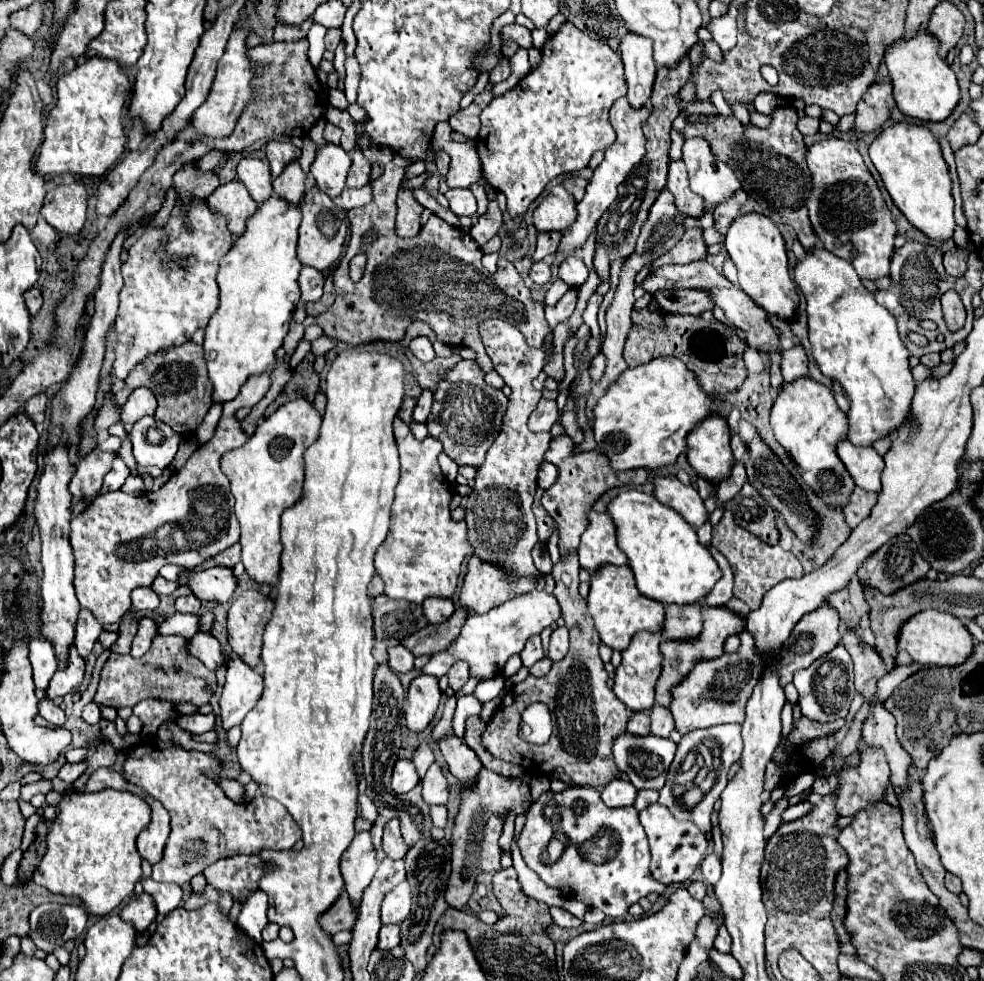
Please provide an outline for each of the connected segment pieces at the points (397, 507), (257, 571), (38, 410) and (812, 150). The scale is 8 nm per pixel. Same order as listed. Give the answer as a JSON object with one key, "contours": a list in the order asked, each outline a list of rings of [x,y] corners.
{"contours":[[[[400,418],[394,420],[394,436],[400,450],[400,482],[396,486],[396,498],[392,504],[390,532],[374,554],[376,574],[386,584],[390,598],[402,598],[414,604],[422,604],[428,596],[452,598],[460,564],[464,556],[472,554],[472,546],[466,540],[466,524],[450,518],[450,484],[440,470],[438,454],[442,452],[438,438],[416,440]]],[[[296,398],[280,406],[270,418],[264,418],[254,436],[236,450],[222,456],[222,472],[230,480],[236,498],[236,518],[242,526],[242,564],[258,584],[276,586],[280,574],[280,514],[302,494],[302,452],[318,438],[322,416],[312,402]]],[[[42,392],[42,394],[36,394],[36,396],[32,396],[32,398],[26,402],[24,412],[26,412],[36,424],[42,424],[42,422],[44,422],[44,414],[46,414],[46,402],[48,402],[48,398],[46,398],[44,392]]],[[[836,136],[818,140],[808,148],[806,164],[812,174],[812,192],[806,206],[810,210],[812,228],[822,246],[832,254],[850,260],[860,278],[874,282],[890,276],[896,224],[856,144]]]]}

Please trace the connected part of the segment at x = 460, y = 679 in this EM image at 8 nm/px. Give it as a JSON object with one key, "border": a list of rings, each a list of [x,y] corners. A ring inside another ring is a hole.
{"border":[[[456,662],[450,672],[448,672],[448,680],[450,680],[450,688],[454,688],[454,692],[458,692],[464,682],[470,678],[470,670],[468,670],[468,662]]]}

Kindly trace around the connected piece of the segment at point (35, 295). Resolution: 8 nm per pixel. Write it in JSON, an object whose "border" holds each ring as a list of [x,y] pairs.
{"border":[[[30,288],[24,292],[24,300],[26,300],[26,306],[28,306],[28,312],[30,314],[36,314],[42,306],[42,294],[38,288]]]}

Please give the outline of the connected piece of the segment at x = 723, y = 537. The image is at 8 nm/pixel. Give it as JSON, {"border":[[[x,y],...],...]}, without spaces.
{"border":[[[724,510],[722,520],[712,528],[712,546],[728,558],[734,572],[734,596],[746,602],[750,610],[756,610],[760,606],[764,594],[772,586],[788,578],[800,578],[804,574],[800,562],[790,554],[786,558],[786,552],[780,546],[768,546],[760,542],[760,538],[756,538],[750,530],[736,526],[730,510]]]}

